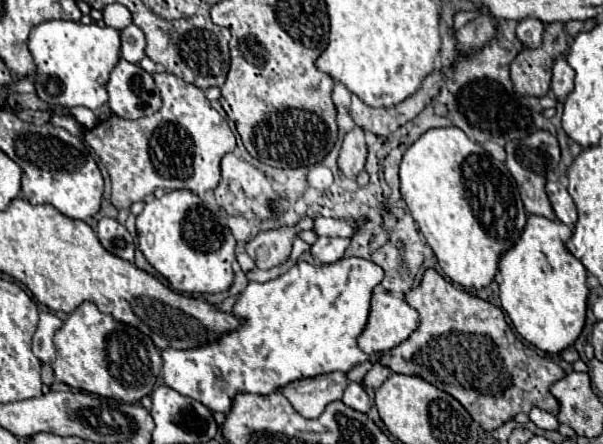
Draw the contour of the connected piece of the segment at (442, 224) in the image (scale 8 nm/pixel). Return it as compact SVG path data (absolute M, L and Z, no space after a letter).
M458 127L428 129L414 141L400 163L400 193L444 275L462 287L490 285L498 273L498 253L510 249L526 225L516 181L504 161L494 159Z

